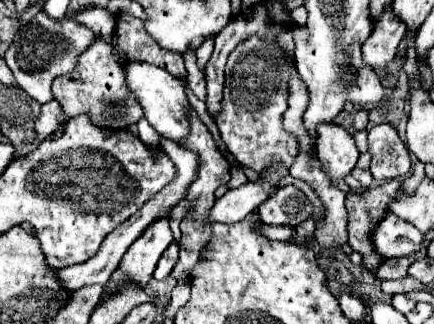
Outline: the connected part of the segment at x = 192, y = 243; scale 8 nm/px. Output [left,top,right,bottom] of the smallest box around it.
[172,106,230,280]

